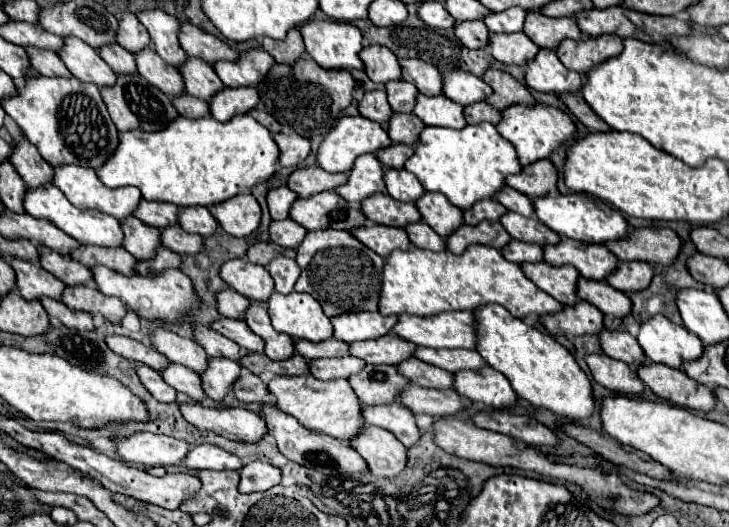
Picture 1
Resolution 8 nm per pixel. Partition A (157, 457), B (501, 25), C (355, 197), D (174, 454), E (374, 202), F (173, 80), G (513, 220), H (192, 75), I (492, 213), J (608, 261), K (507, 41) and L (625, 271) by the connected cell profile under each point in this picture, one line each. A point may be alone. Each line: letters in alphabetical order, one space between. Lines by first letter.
A D
B
C
E
F
G
H
I
J
K
L

